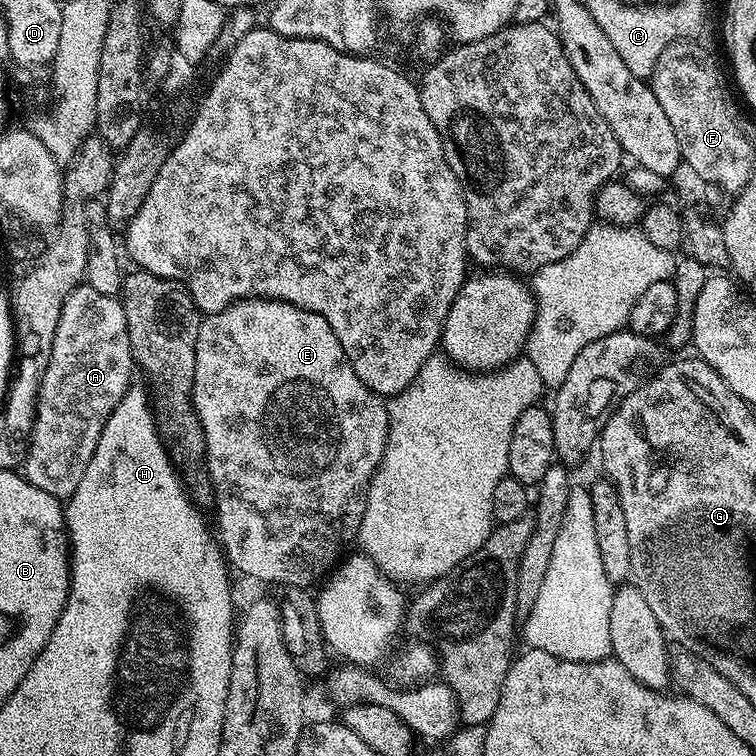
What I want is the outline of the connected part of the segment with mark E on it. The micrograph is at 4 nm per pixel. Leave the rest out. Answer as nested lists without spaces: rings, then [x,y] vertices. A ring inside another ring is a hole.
[[[259,298],[239,300],[237,304],[226,306],[226,310],[207,313],[198,326],[192,406],[196,409],[196,416],[205,432],[206,473],[215,492],[215,527],[218,529],[218,543],[227,563],[235,571],[237,568],[242,575],[249,576],[252,580],[261,580],[264,584],[282,584],[281,586],[289,588],[307,589],[316,579],[319,581],[325,574],[331,573],[334,565],[341,559],[340,551],[351,540],[353,543],[359,537],[360,523],[366,510],[368,487],[372,475],[380,468],[388,441],[388,406],[385,397],[371,392],[362,382],[362,378],[354,374],[354,366],[350,366],[346,358],[342,342],[338,342],[338,334],[330,330],[330,322],[326,322],[322,314],[296,308],[285,300]]]

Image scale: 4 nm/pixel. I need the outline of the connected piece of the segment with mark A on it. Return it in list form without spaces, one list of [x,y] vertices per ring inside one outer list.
[[[87,282],[79,284],[62,306],[58,330],[54,330],[50,362],[40,376],[36,421],[22,465],[24,479],[38,486],[38,490],[46,490],[46,494],[50,494],[54,499],[67,501],[68,497],[74,494],[74,490],[78,490],[78,482],[82,482],[82,474],[86,474],[90,458],[94,458],[98,438],[102,438],[102,430],[114,406],[118,406],[118,402],[133,383],[132,372],[134,373],[134,361],[123,303],[115,296],[99,293]]]

